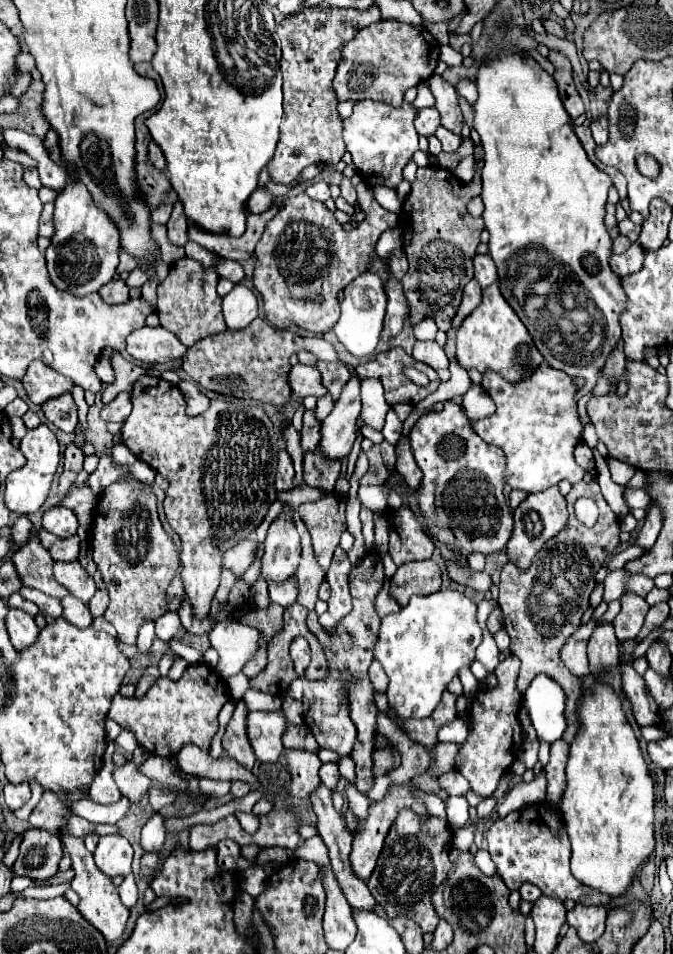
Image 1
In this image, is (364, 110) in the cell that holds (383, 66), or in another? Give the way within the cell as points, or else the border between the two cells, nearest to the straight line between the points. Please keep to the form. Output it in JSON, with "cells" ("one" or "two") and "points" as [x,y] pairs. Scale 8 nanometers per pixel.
{"cells":"two","points":[[354,102],[372,99],[373,101],[388,103],[393,107],[400,107],[403,104],[404,96],[409,93],[410,88],[418,86]]}

